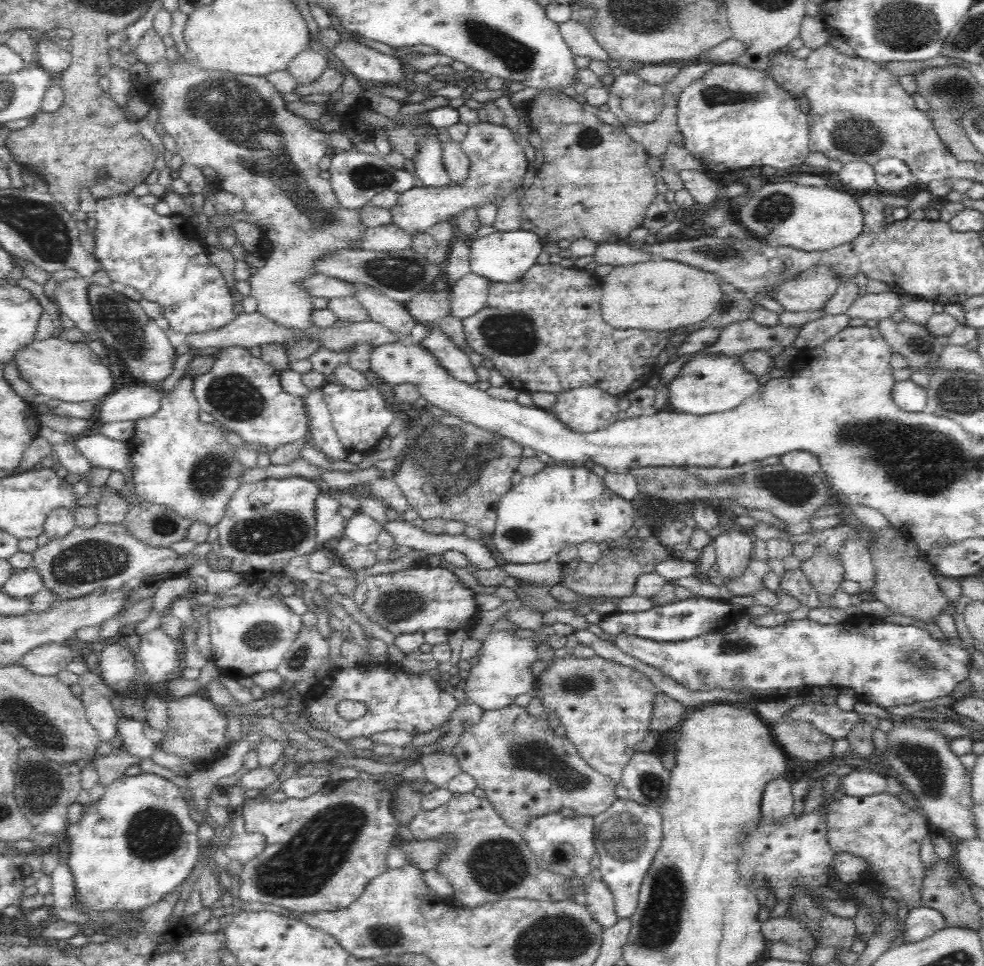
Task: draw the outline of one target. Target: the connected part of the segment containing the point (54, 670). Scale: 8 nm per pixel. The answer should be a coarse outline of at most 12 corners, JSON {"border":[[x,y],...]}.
{"border":[[42,644],[20,664],[39,676],[55,676],[77,660],[63,644]]}

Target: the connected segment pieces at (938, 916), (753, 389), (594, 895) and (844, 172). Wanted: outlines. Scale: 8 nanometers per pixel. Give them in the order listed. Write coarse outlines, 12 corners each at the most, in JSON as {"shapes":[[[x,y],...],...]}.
{"shapes":[[[926,906],[908,912],[902,927],[906,943],[944,927],[942,913]],[[699,353],[669,383],[669,409],[704,416],[760,389],[740,357]],[[590,880],[584,905],[603,929],[618,922],[613,894]],[[850,160],[838,172],[843,189],[857,196],[874,189],[873,166]]]}

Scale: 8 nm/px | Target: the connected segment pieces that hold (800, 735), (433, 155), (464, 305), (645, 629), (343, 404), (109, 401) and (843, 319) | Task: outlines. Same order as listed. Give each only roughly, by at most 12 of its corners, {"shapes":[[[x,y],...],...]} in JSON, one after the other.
{"shapes":[[[784,720],[771,735],[794,758],[825,762],[835,740],[810,722]],[[424,126],[414,156],[415,177],[425,186],[450,184],[437,130]],[[473,272],[451,290],[451,314],[464,320],[486,306],[490,283]],[[695,597],[604,613],[611,636],[677,643],[721,631],[738,603]],[[327,383],[323,398],[345,450],[376,449],[394,420],[376,387]],[[142,384],[118,386],[99,406],[104,424],[153,415],[161,391]],[[824,315],[800,326],[793,346],[813,349],[848,328],[850,317]]]}

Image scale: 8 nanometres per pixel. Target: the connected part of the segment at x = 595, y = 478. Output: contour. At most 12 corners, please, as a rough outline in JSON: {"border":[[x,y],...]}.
{"border":[[561,463],[502,497],[492,542],[538,564],[614,545],[638,509],[592,469]]}

